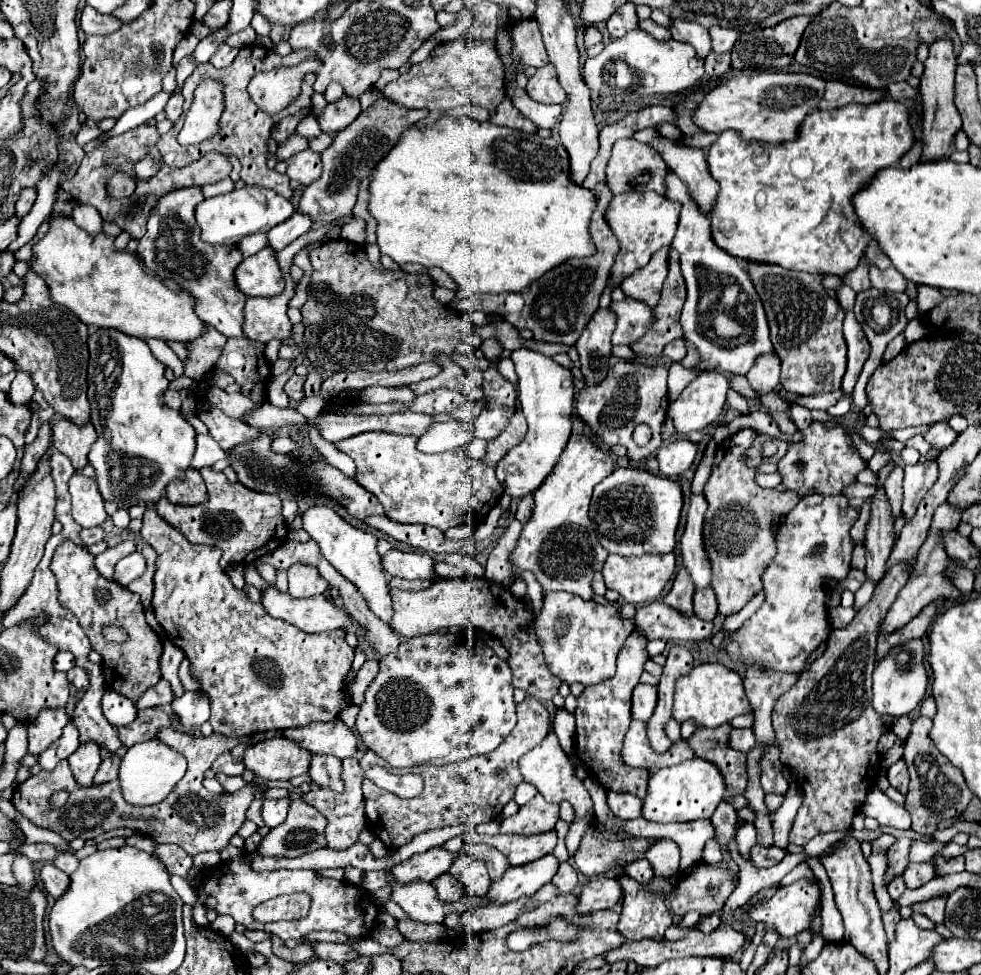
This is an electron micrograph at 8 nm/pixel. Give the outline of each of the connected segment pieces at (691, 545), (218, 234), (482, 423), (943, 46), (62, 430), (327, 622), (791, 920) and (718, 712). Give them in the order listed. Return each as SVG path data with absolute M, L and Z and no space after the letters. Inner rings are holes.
M692 495L688 521L684 535L680 539L684 567L692 577L694 589L710 589L712 587L712 565L708 563L708 553L704 553L704 517L708 511L708 503L704 495Z
M242 187L242 189L234 189L226 195L216 195L216 197L204 199L196 207L194 217L196 217L196 223L200 227L200 239L204 239L204 243L208 243L208 245L224 245L224 243L234 245L246 235L270 231L272 227L286 221L292 213L294 213L294 205L288 199L276 195L274 191L268 191L264 187Z
M490 365L484 373L484 409L474 421L473 439L496 439L516 413L516 387L504 379L496 365Z
M940 39L940 43L932 43L930 55L924 61L924 73L920 77L920 97L924 109L924 135L922 135L922 163L930 163L936 159L944 159L950 149L952 137L962 127L960 113L954 105L954 71L956 71L956 53L952 47L952 39Z
M58 419L52 427L52 443L54 449L64 453L76 471L88 465L88 451L92 443L96 443L96 431L88 423L86 427L76 427L68 419Z
M268 587L262 591L262 605L272 617L284 619L304 633L322 633L332 629L348 631L354 625L352 617L326 595L296 599L288 593L276 591L276 587Z
M810 877L810 879L798 879L792 885L782 887L770 899L766 899L766 901L762 901L758 905L752 905L752 909L748 913L748 919L752 919L752 921L764 921L766 929L776 927L782 937L794 937L800 931L804 931L804 929L810 927L810 921L814 919L814 915L820 909L822 909L822 889L820 889L818 879Z
M714 661L698 665L676 683L672 717L680 723L686 719L694 719L702 727L718 727L722 723L730 723L734 717L744 713L752 713L752 707L748 707L742 677L722 663Z

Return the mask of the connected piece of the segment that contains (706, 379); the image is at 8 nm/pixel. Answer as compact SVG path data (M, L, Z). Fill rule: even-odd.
M702 371L670 405L668 415L678 433L698 431L716 421L724 409L728 379L718 371Z

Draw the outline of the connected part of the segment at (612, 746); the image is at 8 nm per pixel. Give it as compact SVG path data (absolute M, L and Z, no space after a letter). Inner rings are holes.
M632 633L620 649L616 675L612 679L604 679L604 683L586 687L578 697L578 707L574 711L578 719L578 739L574 743L574 753L586 767L588 775L596 777L596 781L606 791L632 793L638 799L644 799L646 795L650 771L640 767L624 767L624 763L620 763L620 751L624 745L624 735L628 733L632 721L632 689L638 683L646 661L646 639L640 639L640 635Z

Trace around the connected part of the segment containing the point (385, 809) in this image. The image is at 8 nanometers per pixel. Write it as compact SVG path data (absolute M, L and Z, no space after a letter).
M526 697L522 703L516 705L518 723L512 733L488 755L462 759L450 765L418 765L400 769L398 773L418 773L424 777L424 791L414 799L400 799L394 793L388 793L374 785L370 779L364 779L364 803L366 803L366 819L368 829L384 843L386 849L398 849L404 843L410 843L414 835L440 829L446 825L478 825L502 815L504 805L514 797L522 775L518 771L518 759L536 747L550 729L550 715L548 709L532 697Z

